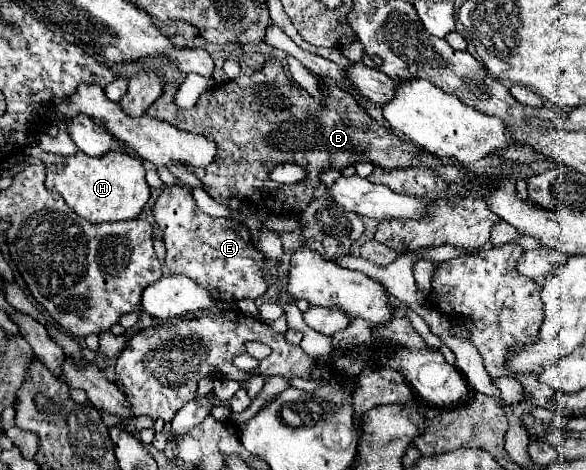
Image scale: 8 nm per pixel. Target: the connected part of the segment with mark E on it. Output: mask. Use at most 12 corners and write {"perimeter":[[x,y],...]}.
{"perimeter":[[161,188],[171,274],[217,302],[265,294],[265,256],[239,220]]}

